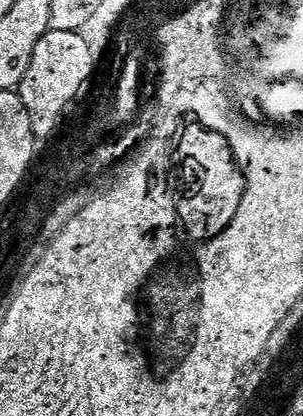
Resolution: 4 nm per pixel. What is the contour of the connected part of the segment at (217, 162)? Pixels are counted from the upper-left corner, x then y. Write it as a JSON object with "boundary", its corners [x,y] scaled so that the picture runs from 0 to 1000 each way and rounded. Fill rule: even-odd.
{"boundary":[[[624,308],[624,327],[611,327],[611,346],[597,351],[594,380],[604,435],[597,517],[624,558],[650,570],[729,563],[739,546],[762,538],[759,522],[779,510],[802,459],[799,425],[772,401],[746,339],[726,327],[703,327],[703,320]]]}

